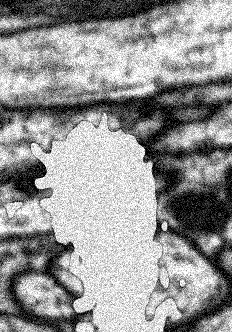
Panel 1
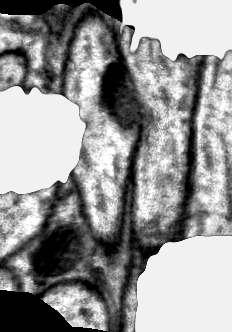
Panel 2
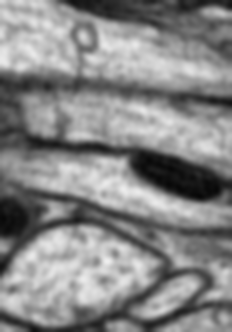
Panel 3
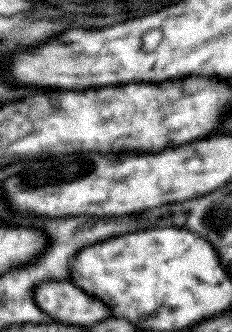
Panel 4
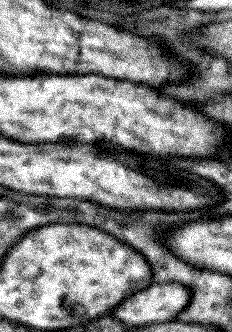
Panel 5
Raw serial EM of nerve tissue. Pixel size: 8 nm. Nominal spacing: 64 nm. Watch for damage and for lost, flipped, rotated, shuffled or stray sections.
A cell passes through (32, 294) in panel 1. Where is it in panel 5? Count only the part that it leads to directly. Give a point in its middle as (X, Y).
(159, 303)

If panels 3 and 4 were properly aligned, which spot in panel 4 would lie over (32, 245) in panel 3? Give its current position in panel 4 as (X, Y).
(193, 246)

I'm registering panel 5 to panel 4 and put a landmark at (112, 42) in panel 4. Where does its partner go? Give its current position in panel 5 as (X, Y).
(119, 40)

